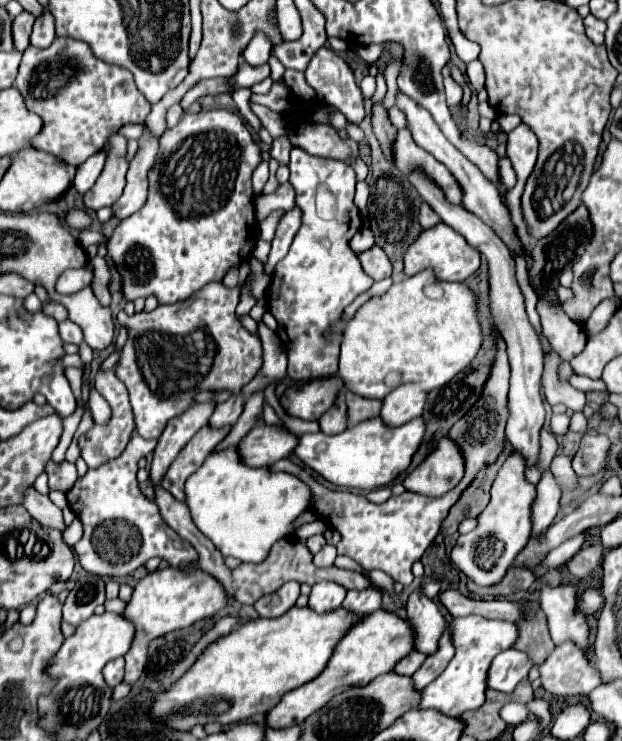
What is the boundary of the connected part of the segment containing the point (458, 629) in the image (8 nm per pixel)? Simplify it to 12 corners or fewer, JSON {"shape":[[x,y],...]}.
{"shape":[[453,618],[455,656],[421,692],[421,710],[457,718],[485,700],[491,660],[517,626]]}

